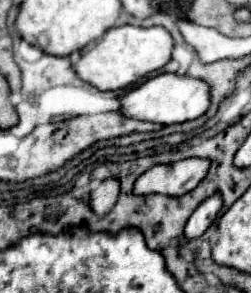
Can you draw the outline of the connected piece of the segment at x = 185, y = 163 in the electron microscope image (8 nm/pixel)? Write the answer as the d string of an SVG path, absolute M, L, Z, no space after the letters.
M200 157L182 159L176 163L160 163L150 167L146 173L138 177L134 191L138 191L138 195L162 193L162 195L180 197L192 191L206 177L208 169L210 161Z

